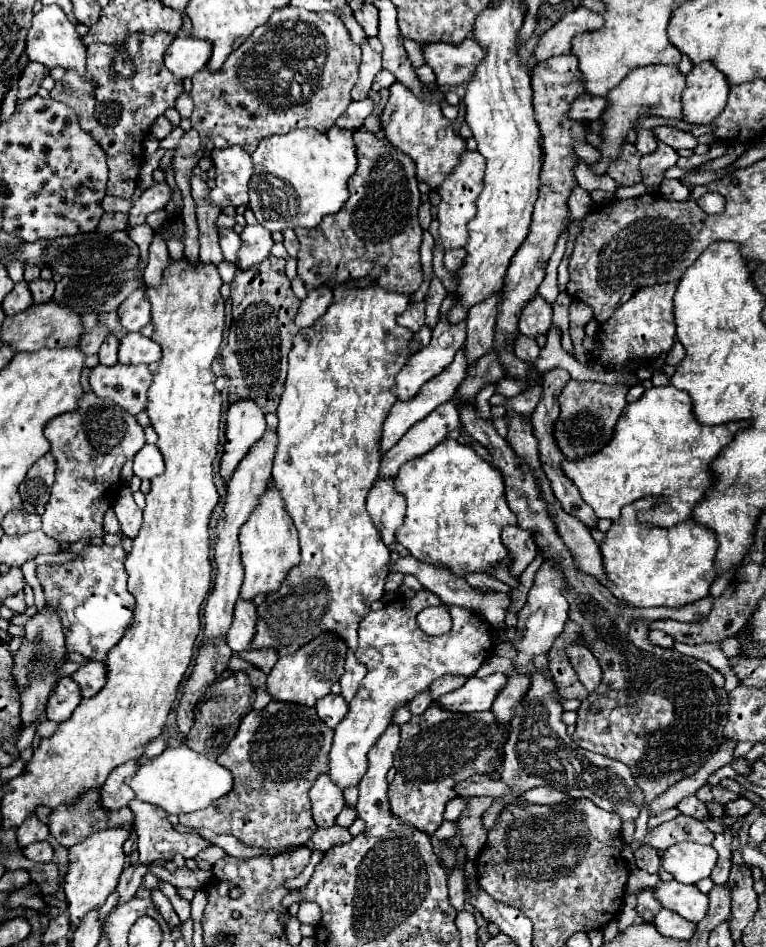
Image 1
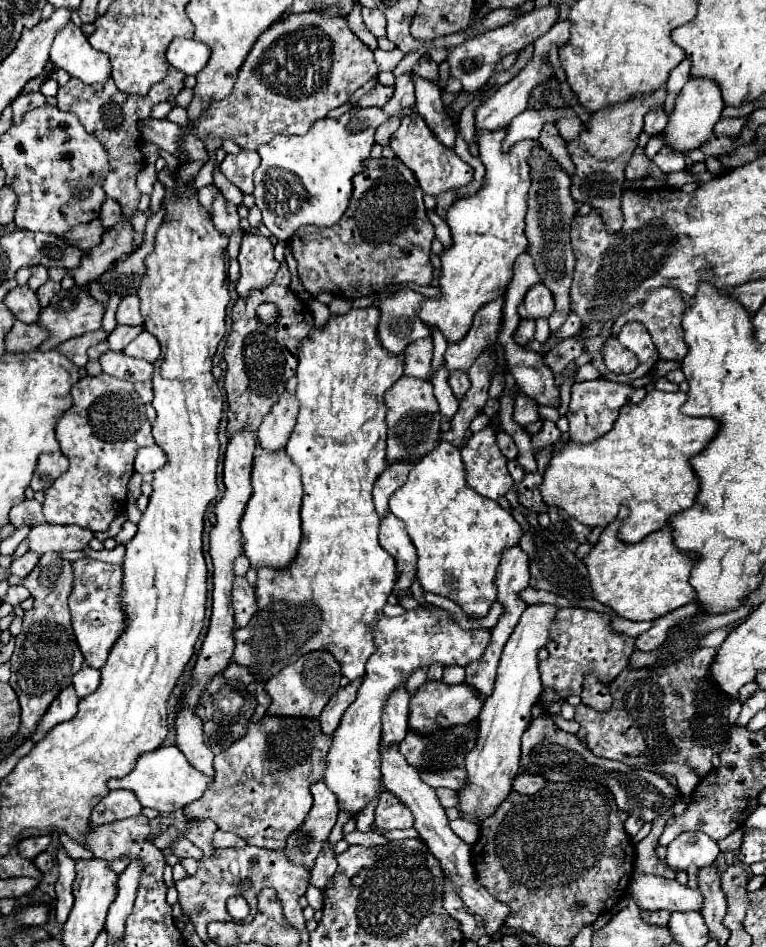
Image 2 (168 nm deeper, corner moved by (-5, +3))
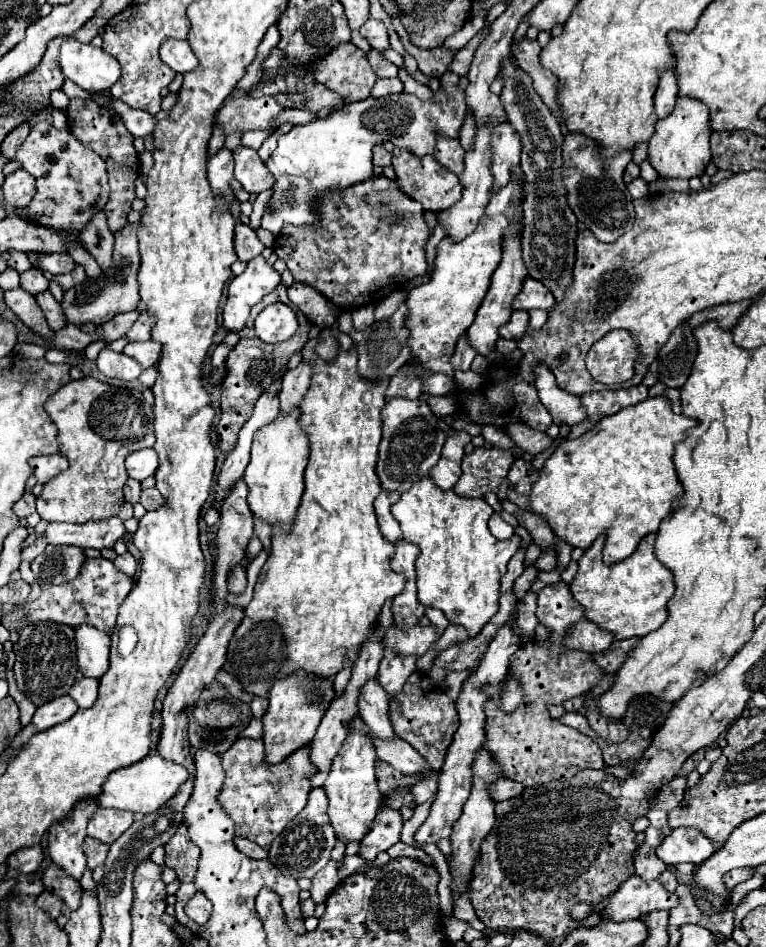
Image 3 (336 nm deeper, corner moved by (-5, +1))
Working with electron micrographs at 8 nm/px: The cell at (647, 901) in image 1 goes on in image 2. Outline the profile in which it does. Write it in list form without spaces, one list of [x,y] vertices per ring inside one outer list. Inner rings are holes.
[[[655,910],[655,912],[643,912],[645,922],[649,922],[649,924],[657,924],[657,926],[667,926],[669,916],[671,916],[671,914],[667,914],[667,912],[663,912],[663,910]]]

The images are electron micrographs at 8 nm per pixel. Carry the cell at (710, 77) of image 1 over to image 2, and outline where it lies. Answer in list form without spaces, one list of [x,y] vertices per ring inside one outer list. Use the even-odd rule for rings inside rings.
[[[691,78],[683,90],[677,96],[675,108],[669,116],[669,124],[667,128],[661,132],[661,136],[665,138],[665,146],[685,154],[689,150],[701,148],[701,144],[711,136],[713,126],[717,124],[717,120],[721,118],[723,112],[723,98],[721,98],[721,90],[717,88],[715,82],[707,80],[707,78]]]

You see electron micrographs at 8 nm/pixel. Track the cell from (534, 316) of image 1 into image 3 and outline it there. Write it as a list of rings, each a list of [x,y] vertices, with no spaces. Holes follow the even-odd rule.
[[[527,278],[525,284],[523,284],[523,290],[519,292],[519,298],[515,298],[515,310],[551,310],[555,306],[555,300],[553,300],[553,294],[541,284],[541,282],[535,282],[533,278]]]

